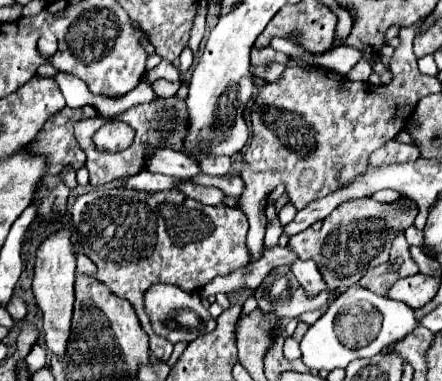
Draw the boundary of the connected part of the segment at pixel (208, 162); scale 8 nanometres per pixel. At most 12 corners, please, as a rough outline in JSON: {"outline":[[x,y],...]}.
{"outline":[[203,156],[201,170],[225,176],[231,162],[225,156]]}

